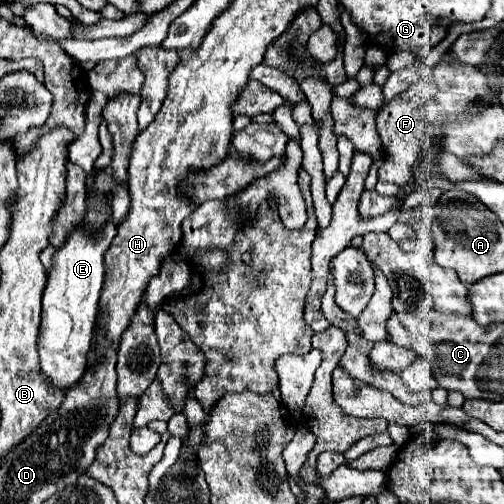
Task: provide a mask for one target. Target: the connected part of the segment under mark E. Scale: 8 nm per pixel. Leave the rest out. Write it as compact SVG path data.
M107 223L103 231L97 233L97 239L93 239L81 225L69 235L65 247L55 251L53 269L49 269L47 287L43 291L43 313L37 347L41 357L41 371L61 391L73 387L87 369L87 355L93 347L95 321L105 275L103 255L109 249L115 233L117 229L113 223Z

